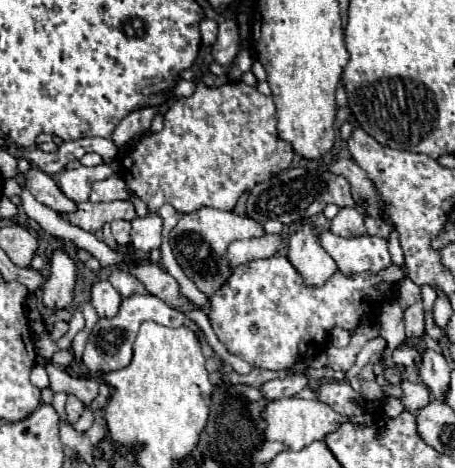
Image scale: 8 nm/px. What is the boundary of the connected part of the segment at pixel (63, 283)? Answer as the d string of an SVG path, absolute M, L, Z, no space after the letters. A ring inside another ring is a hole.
M55 251L51 257L51 275L43 287L43 305L51 311L59 311L71 305L77 267L73 257L65 251Z

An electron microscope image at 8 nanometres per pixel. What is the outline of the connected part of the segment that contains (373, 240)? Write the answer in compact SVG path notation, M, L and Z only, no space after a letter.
M331 231L319 233L321 247L333 257L339 271L347 277L355 277L357 273L381 273L391 265L391 257L387 251L387 241L379 237L355 237L343 239L333 235Z

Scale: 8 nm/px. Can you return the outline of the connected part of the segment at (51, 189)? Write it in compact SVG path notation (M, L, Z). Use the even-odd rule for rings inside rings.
M31 167L29 171L25 171L25 187L33 193L33 197L47 205L49 209L57 211L57 213L69 213L69 211L75 211L75 203L71 199L67 199L63 195L63 191L57 187L57 183L47 175L43 173L41 169L37 167Z

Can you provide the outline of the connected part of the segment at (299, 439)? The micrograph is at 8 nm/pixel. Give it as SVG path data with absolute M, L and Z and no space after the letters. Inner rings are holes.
M289 397L289 399L279 399L279 401L271 401L265 411L263 411L263 421L265 421L265 439L267 441L279 441L285 447L299 451L303 447L307 447L313 441L323 439L325 435L333 433L341 423L349 421L347 417L335 413L327 403L321 401L307 401L307 399L299 399L299 397Z

